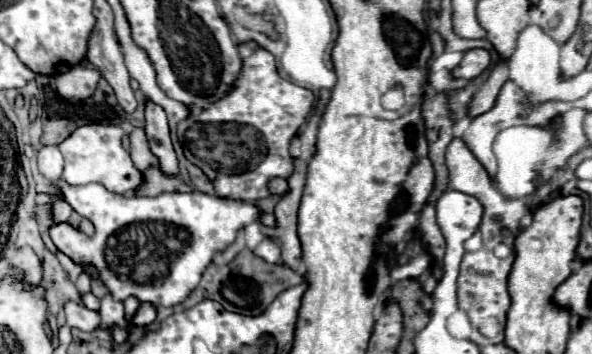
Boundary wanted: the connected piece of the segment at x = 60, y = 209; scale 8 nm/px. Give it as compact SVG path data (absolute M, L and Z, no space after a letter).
M55 198L53 200L53 216L57 220L67 220L71 216L71 212L73 212L73 208L63 198Z

